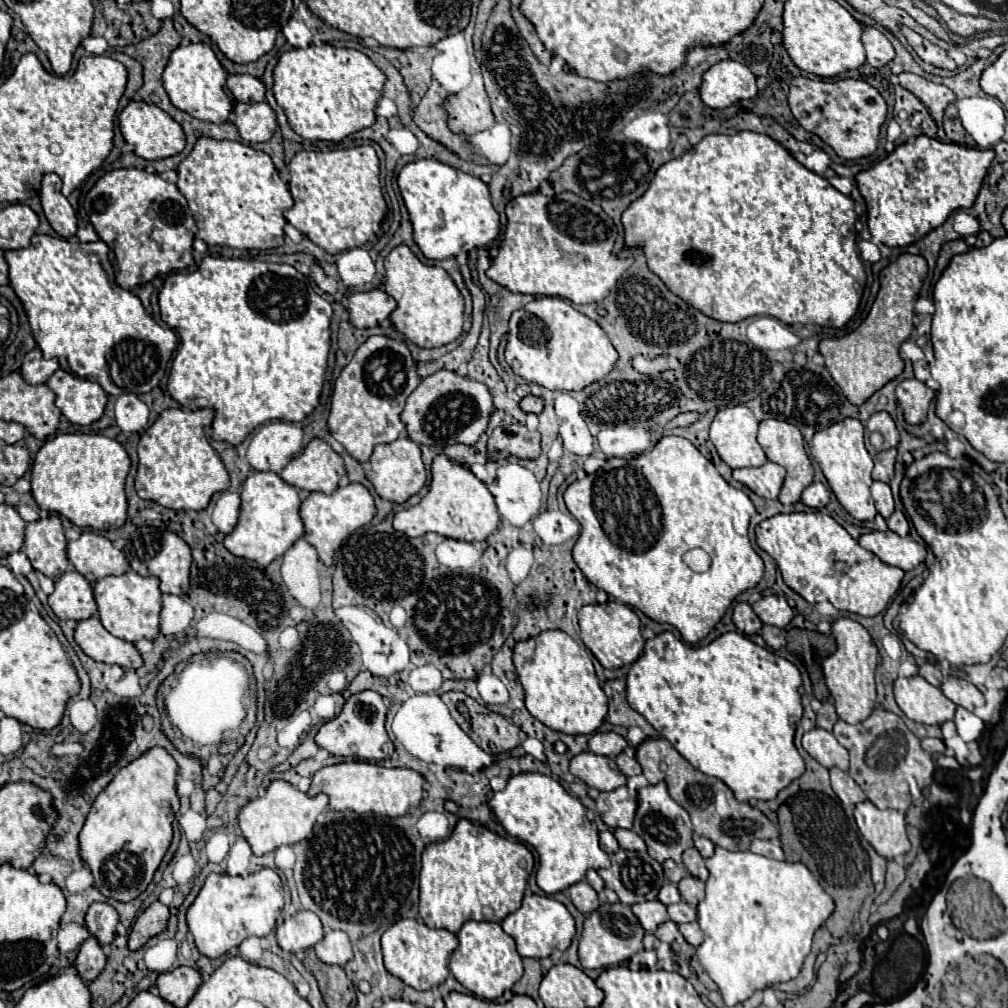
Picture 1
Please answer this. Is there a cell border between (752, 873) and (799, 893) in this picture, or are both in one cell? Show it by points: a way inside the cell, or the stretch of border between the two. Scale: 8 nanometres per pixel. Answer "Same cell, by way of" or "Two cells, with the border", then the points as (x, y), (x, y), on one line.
Same cell, by way of (776, 889)

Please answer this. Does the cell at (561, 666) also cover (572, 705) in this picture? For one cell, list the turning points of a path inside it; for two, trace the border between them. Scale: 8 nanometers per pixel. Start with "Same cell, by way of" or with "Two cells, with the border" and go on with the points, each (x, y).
Same cell, by way of (555, 674), (559, 696)

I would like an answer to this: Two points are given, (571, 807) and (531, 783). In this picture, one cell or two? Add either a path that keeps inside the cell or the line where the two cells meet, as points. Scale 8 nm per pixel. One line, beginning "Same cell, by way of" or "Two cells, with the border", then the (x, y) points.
Same cell, by way of (562, 802)

